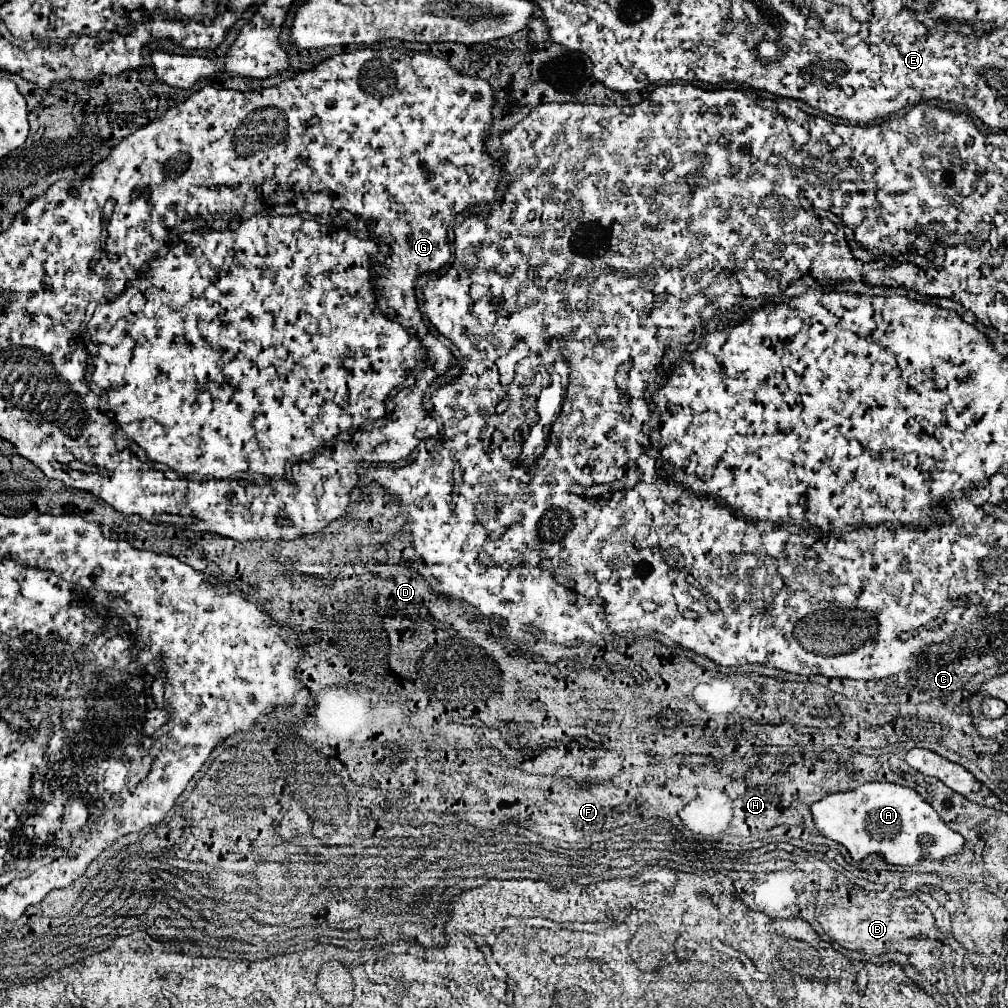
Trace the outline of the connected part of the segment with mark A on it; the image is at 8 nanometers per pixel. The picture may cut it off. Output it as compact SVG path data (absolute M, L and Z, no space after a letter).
M864 783L852 791L830 793L812 803L810 813L816 829L844 845L852 859L880 853L888 863L914 865L922 859L944 859L964 845L962 835L952 831L920 793L894 783Z

